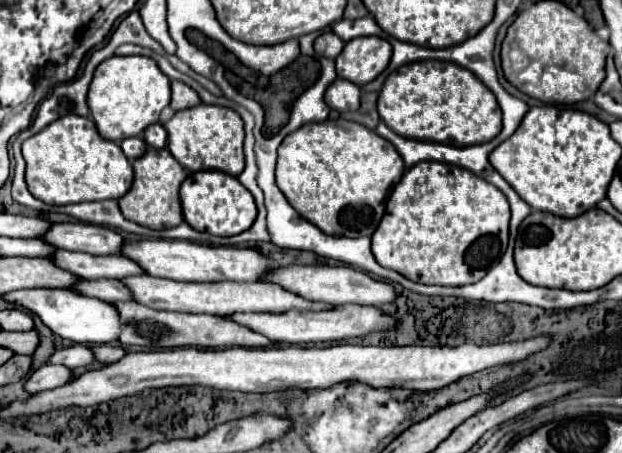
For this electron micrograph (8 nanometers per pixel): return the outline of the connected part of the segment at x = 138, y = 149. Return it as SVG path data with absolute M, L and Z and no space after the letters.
M129 137L129 139L123 139L121 147L123 147L127 159L131 159L131 161L137 159L137 157L141 157L141 155L145 155L145 151L147 151L147 143L145 143L141 137Z

